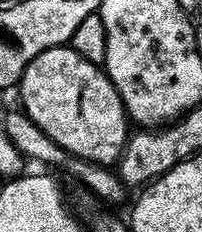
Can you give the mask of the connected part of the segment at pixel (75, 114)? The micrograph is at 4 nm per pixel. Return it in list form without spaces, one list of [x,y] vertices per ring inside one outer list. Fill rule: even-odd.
[[[66,44],[39,52],[27,64],[20,90],[20,105],[26,116],[72,157],[112,167],[124,154],[125,144],[131,137],[131,122],[119,92],[102,67],[83,60],[72,46]]]

